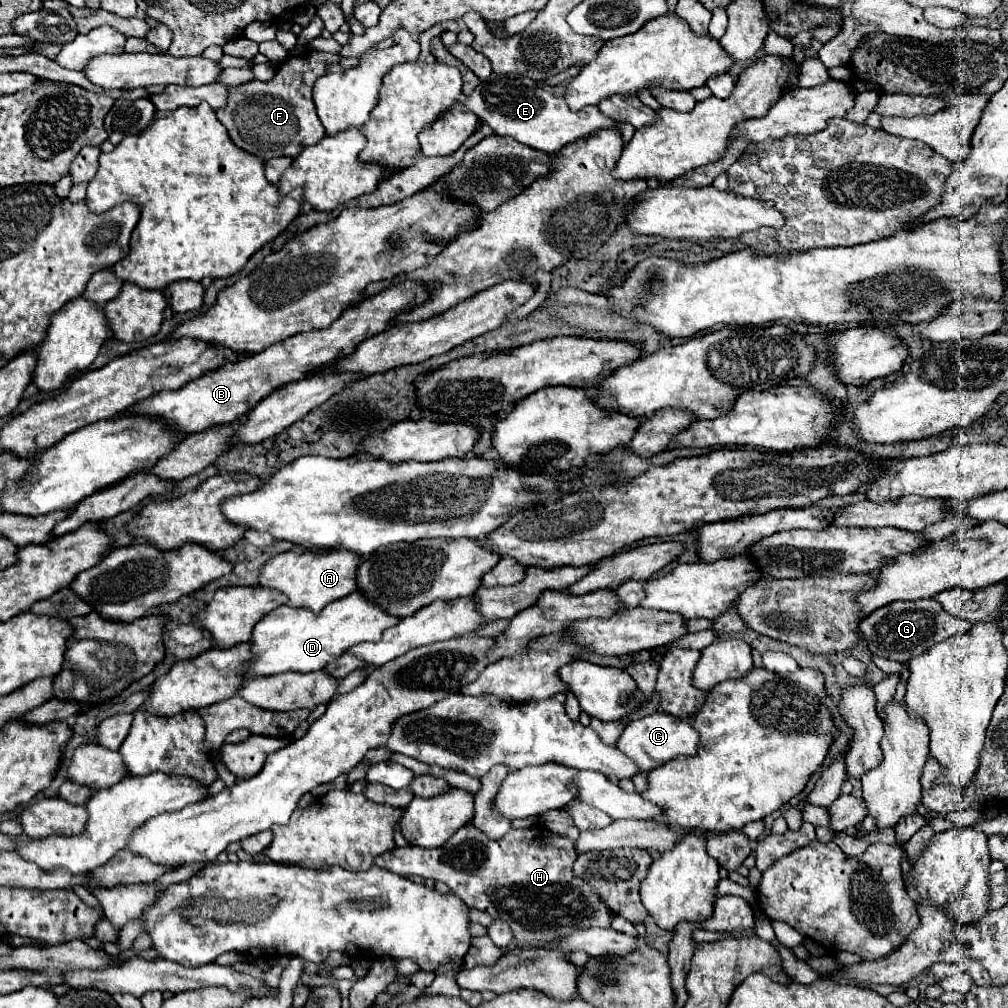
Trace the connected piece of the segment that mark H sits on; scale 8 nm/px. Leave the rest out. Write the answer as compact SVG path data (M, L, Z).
M471 823L461 827L445 845L437 849L421 849L421 847L395 847L375 859L375 865L393 871L403 877L419 875L423 879L433 879L449 885L449 889L467 905L479 911L489 913L493 919L503 919L511 925L517 941L533 941L533 945L545 945L545 941L553 941L553 937L565 937L577 927L609 927L613 915L607 905L581 881L573 877L573 863L577 853L573 849L571 839L561 837L545 829L543 825L531 829L511 829L509 837L501 841L487 841L487 837Z

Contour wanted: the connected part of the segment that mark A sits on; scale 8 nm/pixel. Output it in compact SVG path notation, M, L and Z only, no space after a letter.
M341 549L321 551L321 553L305 551L301 555L287 551L287 553L279 553L271 557L263 565L259 573L259 585L287 595L289 607L307 607L311 611L321 611L327 603L347 597L349 593L357 589L355 571L359 563L361 563L361 557L357 557L355 553L341 553Z

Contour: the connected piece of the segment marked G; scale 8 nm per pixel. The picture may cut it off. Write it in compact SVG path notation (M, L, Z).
M921 599L921 601L897 601L893 605L885 605L877 611L873 611L869 617L861 621L861 635L867 641L867 647L877 657L887 657L891 661L909 663L911 657L917 653L923 653L929 645L935 645L937 641L943 641L947 637L953 637L957 633L969 631L971 623L961 621L957 617L949 617L937 605L933 599Z

